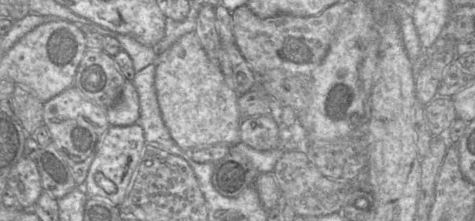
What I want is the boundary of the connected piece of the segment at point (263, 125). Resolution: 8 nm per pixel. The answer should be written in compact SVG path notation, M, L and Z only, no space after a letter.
M271 115L247 118L240 124L240 141L258 151L277 149L278 125Z

